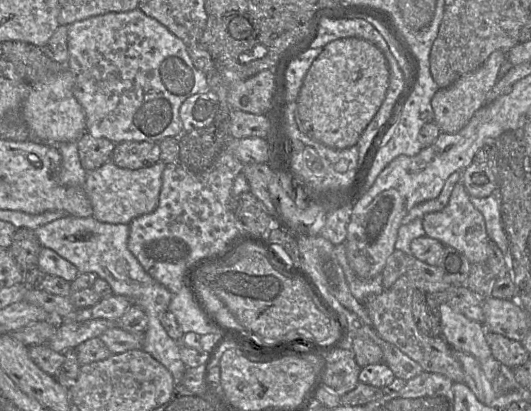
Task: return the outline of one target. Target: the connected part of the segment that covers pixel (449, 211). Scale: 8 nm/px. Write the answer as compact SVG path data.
M462 182L457 183L451 193L447 206L438 212L426 214L422 218L425 235L440 241L462 253L471 264L486 263L488 259L488 243L483 215L474 207Z

